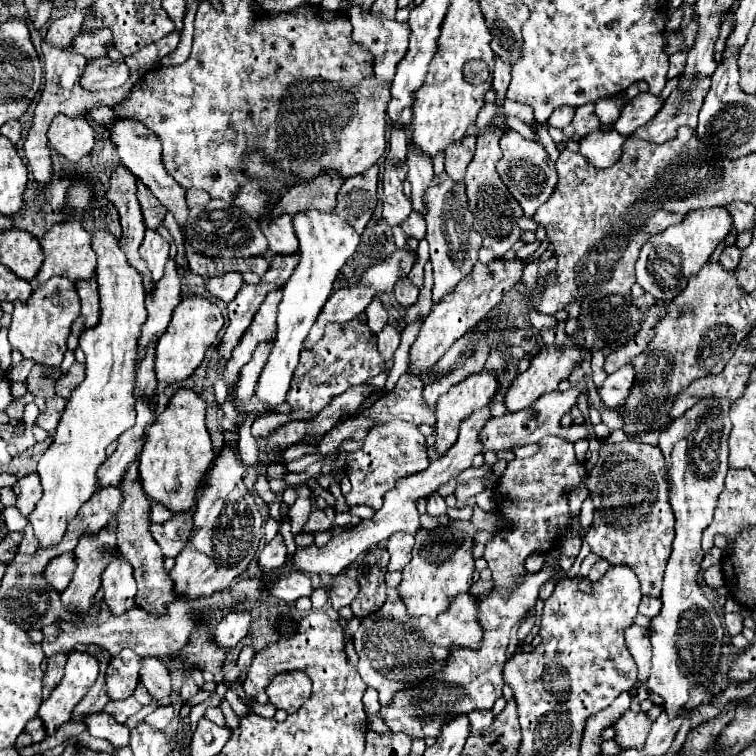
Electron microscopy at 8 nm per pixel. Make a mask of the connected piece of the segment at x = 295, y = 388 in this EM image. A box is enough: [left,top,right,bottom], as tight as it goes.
[287,319,385,419]

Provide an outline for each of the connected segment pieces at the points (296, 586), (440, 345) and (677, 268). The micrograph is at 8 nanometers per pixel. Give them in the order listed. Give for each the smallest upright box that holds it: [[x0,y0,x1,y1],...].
[[273,573,313,603],[409,257,527,371],[635,207,733,301]]

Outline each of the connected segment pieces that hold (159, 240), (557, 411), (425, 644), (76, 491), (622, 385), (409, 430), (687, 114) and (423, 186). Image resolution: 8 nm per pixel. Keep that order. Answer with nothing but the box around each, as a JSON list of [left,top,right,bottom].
[[139,229,169,283],[479,375,587,451],[353,589,481,705],[29,229,147,549],[597,365,635,407],[347,421,429,509],[635,77,711,143],[407,147,433,215]]

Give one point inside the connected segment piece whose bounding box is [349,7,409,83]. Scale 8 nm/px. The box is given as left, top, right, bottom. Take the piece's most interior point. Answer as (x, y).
(387, 40)

